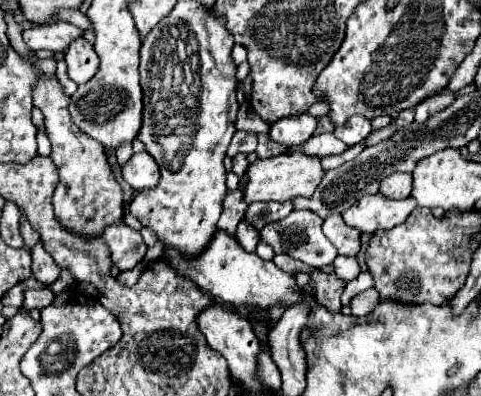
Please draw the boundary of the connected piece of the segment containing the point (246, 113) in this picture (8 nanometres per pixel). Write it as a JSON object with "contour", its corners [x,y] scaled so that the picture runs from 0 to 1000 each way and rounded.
{"contour":[[[516,258],[499,265],[493,323],[514,328],[514,333],[530,333],[530,338],[557,338],[559,333],[559,318],[530,288],[530,278],[522,278]]]}

